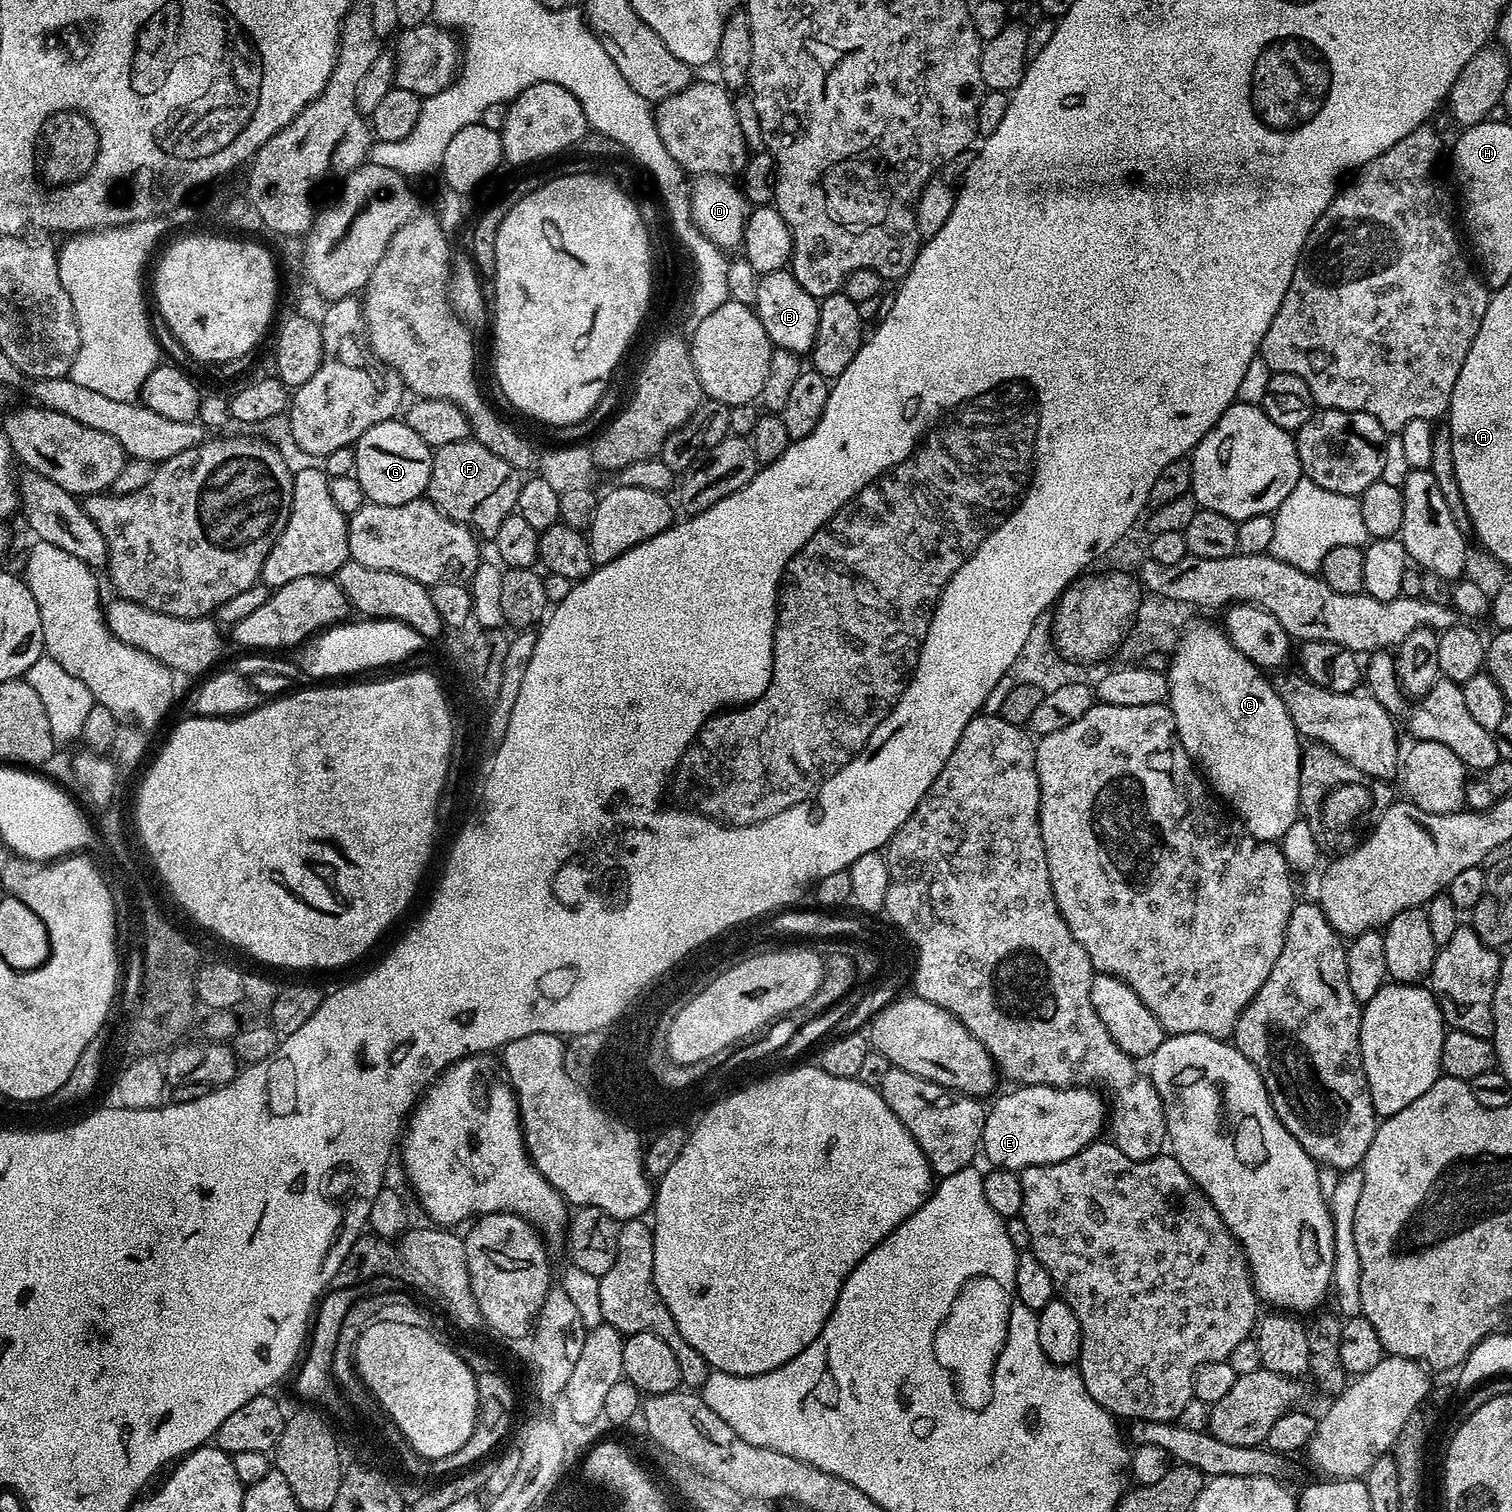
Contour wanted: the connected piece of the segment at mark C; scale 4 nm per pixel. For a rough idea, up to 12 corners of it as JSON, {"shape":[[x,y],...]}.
{"shape":[[1219,623],[1166,667],[1178,738],[1247,835],[1301,815],[1302,737]]}

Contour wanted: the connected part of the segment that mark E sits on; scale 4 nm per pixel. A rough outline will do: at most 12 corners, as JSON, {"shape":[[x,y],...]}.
{"shape":[[1025,1084],[980,1135],[992,1168],[1061,1164],[1101,1139],[1095,1087]]}

